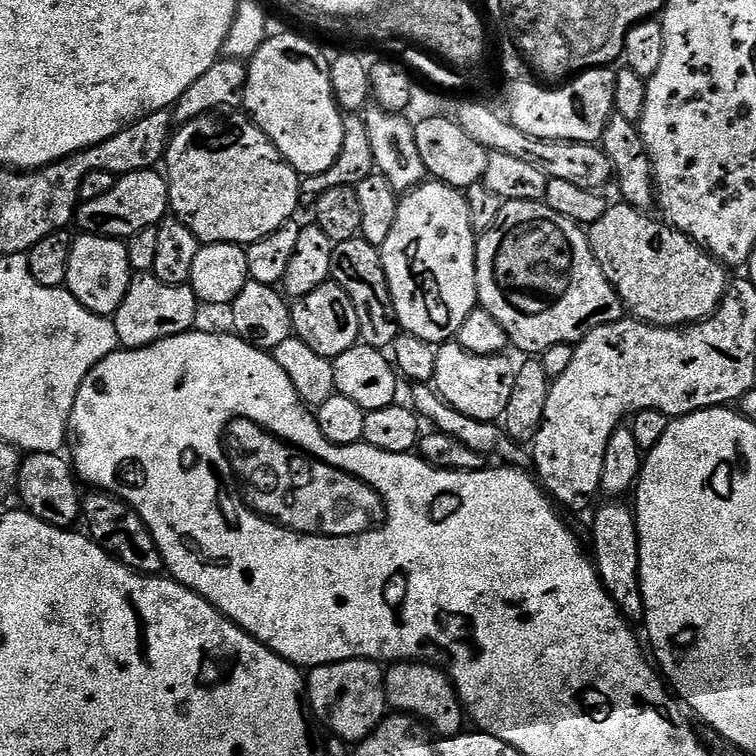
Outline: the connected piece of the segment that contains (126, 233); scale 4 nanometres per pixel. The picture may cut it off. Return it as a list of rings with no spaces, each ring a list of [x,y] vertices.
[[[147,168],[146,170],[138,170],[119,177],[116,185],[110,190],[106,190],[106,194],[102,194],[102,198],[83,201],[77,207],[74,217],[75,227],[80,227],[79,231],[89,236],[110,236],[113,238],[127,238],[147,228],[156,228],[160,221],[165,219],[170,212],[168,182],[161,173],[160,176],[158,173],[159,171]]]

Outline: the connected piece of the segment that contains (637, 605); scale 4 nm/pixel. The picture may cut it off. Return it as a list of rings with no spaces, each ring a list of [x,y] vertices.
[[[604,502],[608,504],[604,504],[600,509],[596,512],[596,517],[592,520],[592,548],[590,544],[590,555],[595,563],[596,572],[600,575],[600,581],[602,582],[602,586],[607,590],[610,594],[610,598],[614,602],[614,606],[618,606],[620,608],[620,613],[624,615],[624,617],[628,620],[629,624],[636,626],[643,621],[644,618],[644,599],[642,598],[642,582],[640,581],[640,547],[638,546],[638,530],[636,529],[636,513],[633,511],[631,507],[628,508],[624,504],[624,502]]]

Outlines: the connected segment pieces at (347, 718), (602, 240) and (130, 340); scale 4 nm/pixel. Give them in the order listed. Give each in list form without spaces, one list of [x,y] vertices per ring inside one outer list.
[[[343,660],[311,669],[306,676],[307,707],[313,717],[316,715],[332,731],[335,739],[349,746],[359,745],[384,721],[389,711],[384,674],[385,669],[370,660]]]
[[[616,202],[587,229],[590,250],[602,266],[602,274],[614,286],[625,309],[645,324],[682,328],[713,316],[730,283],[725,265],[671,224],[648,215],[652,214]]]
[[[140,274],[133,279],[114,317],[116,333],[125,348],[145,348],[159,340],[193,331],[198,301],[188,284],[163,284],[157,276]]]

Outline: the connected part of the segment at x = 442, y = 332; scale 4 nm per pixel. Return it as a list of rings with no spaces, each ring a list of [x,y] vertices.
[[[429,179],[399,197],[390,238],[379,245],[401,329],[437,346],[451,341],[478,306],[476,242],[465,193]]]

